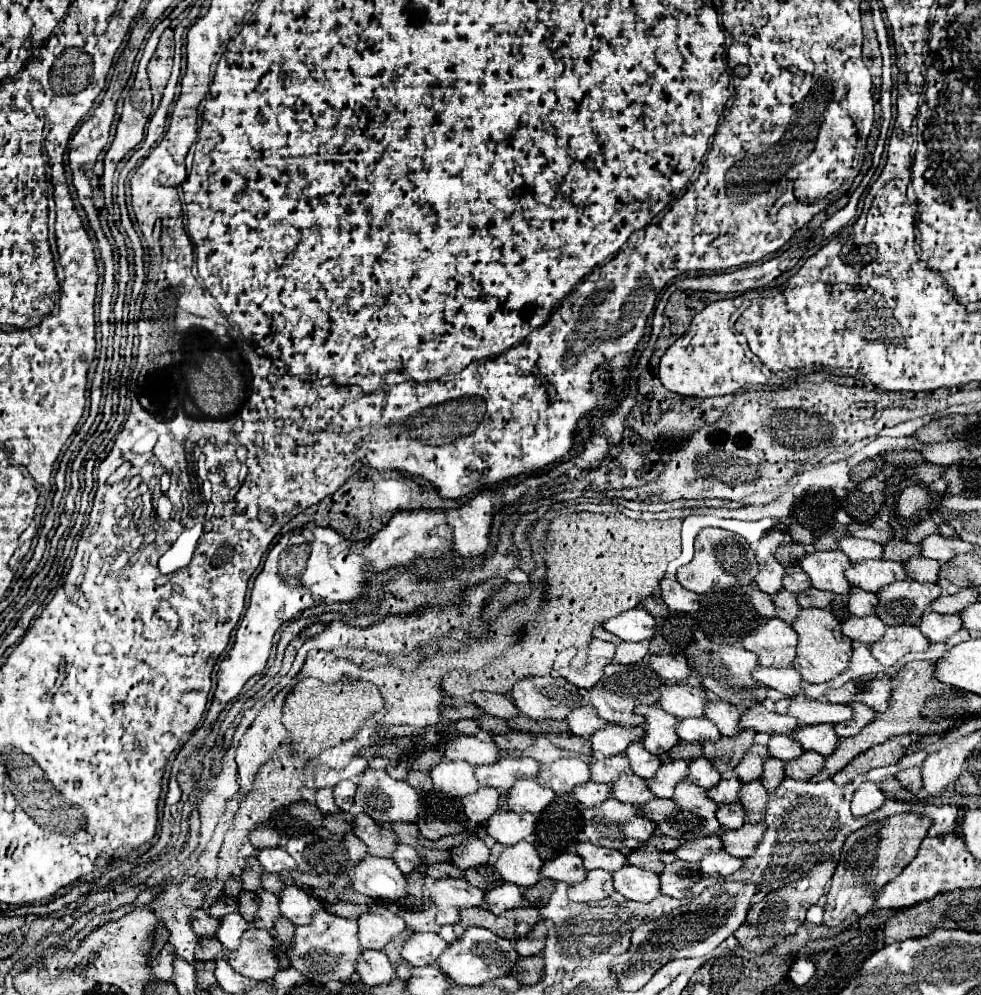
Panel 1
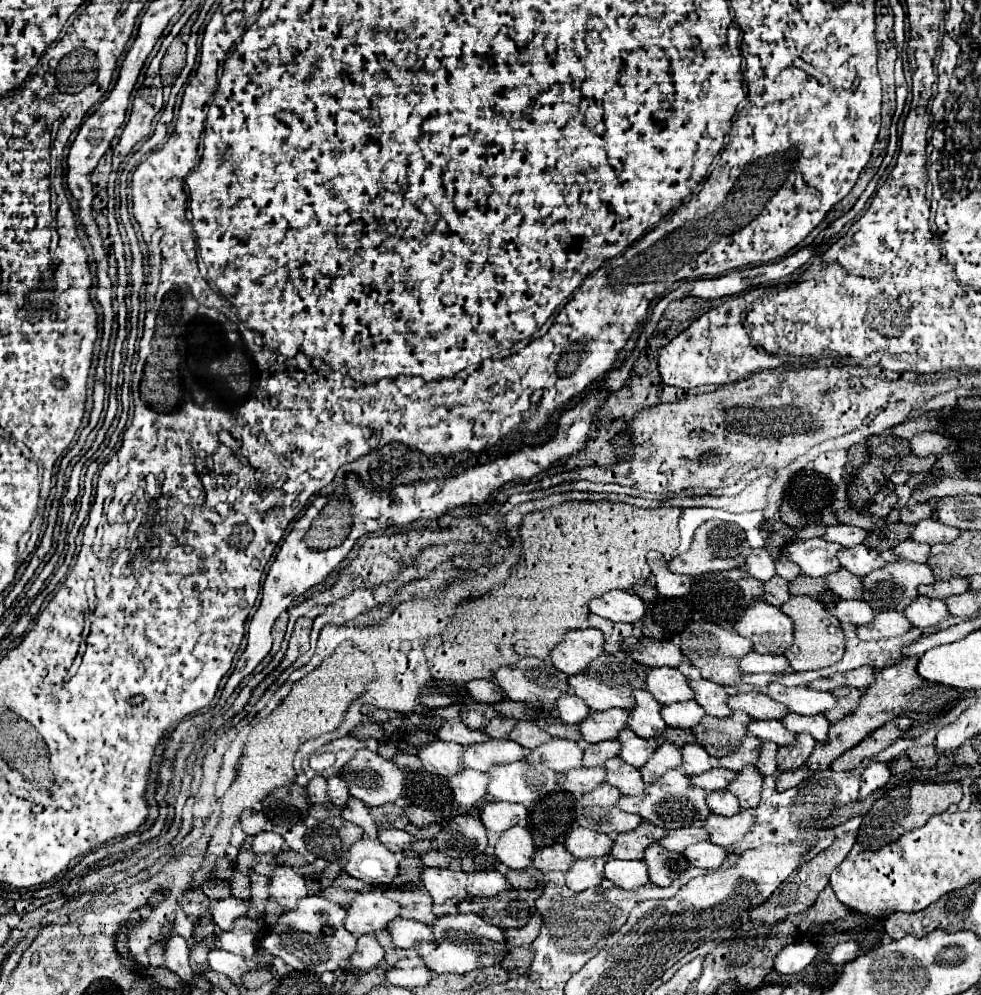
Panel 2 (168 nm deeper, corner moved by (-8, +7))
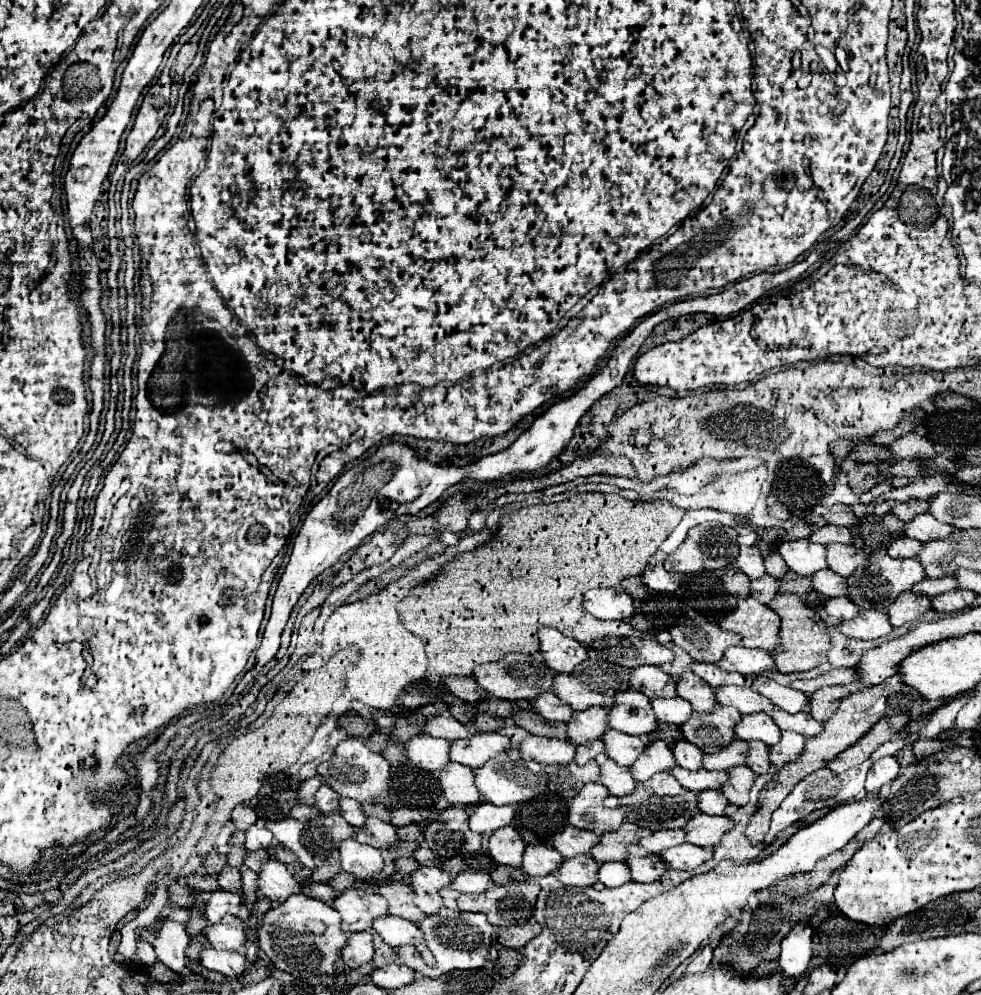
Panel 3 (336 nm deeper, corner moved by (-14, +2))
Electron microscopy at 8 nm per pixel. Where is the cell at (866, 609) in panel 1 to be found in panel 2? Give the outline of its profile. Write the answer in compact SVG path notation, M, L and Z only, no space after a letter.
M838 569L838 573L830 573L826 579L828 589L832 589L842 599L860 599L862 587L856 575L850 575L846 569Z

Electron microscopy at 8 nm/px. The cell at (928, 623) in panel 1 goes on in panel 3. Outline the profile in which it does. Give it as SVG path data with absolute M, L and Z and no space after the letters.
M914 592L900 594L896 602L890 606L890 610L886 610L894 626L916 626L916 622L920 622L920 618L928 612L932 612L930 598Z

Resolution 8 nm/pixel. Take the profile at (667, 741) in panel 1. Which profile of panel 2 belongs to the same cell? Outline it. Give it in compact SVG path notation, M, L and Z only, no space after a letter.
M636 689L632 697L636 705L628 711L628 729L632 729L638 737L644 739L660 735L666 729L666 723L660 717L660 703L644 689Z

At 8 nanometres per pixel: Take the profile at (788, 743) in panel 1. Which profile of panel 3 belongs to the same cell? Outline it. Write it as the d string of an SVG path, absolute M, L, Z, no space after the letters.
M748 714L736 726L736 736L742 740L762 740L768 746L776 746L782 730L768 714Z

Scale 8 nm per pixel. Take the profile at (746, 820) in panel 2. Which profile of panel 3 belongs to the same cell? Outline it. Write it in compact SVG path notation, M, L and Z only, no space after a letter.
M694 814L694 818L686 824L686 842L712 848L718 844L724 834L728 834L734 828L734 822L728 816L708 816L708 814Z

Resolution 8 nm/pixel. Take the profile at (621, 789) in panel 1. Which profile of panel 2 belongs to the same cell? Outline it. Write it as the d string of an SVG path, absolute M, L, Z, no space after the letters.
M620 757L608 759L604 769L606 769L606 783L620 789L622 795L640 795L644 791L644 781L640 777L640 771L624 763Z

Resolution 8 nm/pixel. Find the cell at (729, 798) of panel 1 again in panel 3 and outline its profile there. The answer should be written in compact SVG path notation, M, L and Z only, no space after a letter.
M674 766L672 774L674 774L674 778L678 778L678 782L682 786L686 786L688 790L694 790L694 792L718 790L728 780L726 772L710 772L710 770L690 772L690 770L684 770L680 766Z

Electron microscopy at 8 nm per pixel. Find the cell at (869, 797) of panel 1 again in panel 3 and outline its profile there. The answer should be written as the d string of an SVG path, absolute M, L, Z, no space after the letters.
M892 756L874 762L874 766L870 768L868 778L866 778L866 792L876 794L882 786L890 784L898 776L898 772L900 772L900 766L898 766L896 758L892 758Z

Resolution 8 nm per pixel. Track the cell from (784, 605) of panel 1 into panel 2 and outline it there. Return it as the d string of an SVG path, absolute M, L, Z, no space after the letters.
M772 577L772 581L766 581L764 583L764 601L774 605L774 607L780 607L782 603L786 603L790 599L790 593L788 593L788 581L784 581L782 577Z

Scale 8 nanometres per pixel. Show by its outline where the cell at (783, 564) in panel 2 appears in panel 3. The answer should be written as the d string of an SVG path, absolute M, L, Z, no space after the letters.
M776 552L764 558L764 566L766 566L766 572L772 574L774 578L782 578L782 576L790 570L790 568L786 566L786 562L782 560L782 556L776 554Z

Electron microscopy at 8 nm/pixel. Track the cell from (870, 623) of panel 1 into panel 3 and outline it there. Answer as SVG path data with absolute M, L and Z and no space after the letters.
M830 598L826 602L826 612L838 620L852 620L858 616L858 606L850 598Z

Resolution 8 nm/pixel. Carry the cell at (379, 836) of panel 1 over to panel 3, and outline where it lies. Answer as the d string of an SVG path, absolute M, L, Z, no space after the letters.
M340 798L340 814L354 828L362 828L366 824L366 814L362 812L360 804L352 798Z

